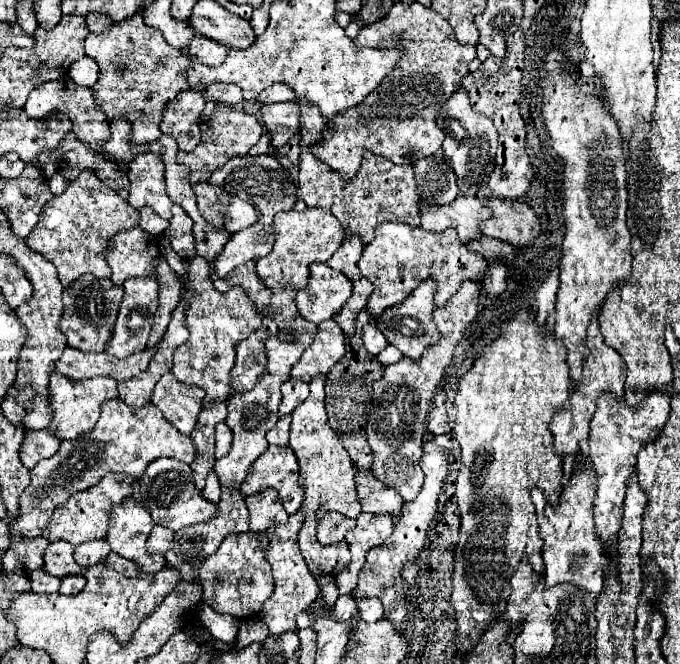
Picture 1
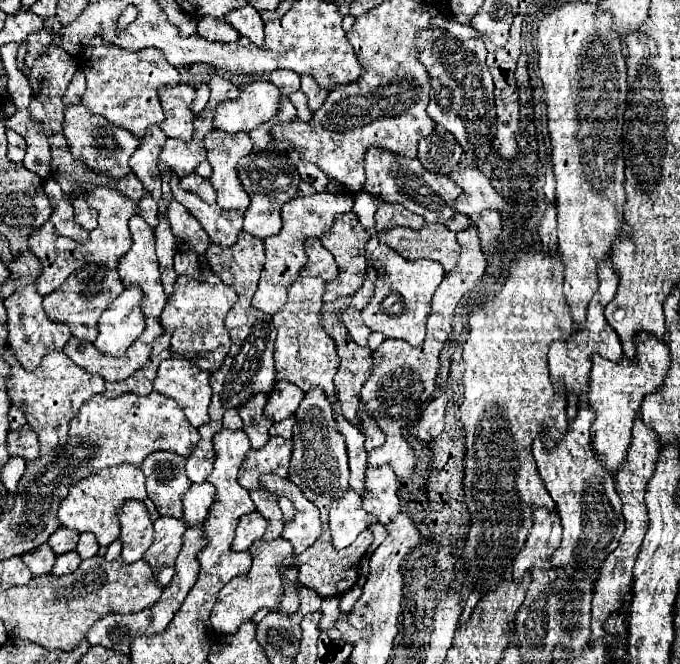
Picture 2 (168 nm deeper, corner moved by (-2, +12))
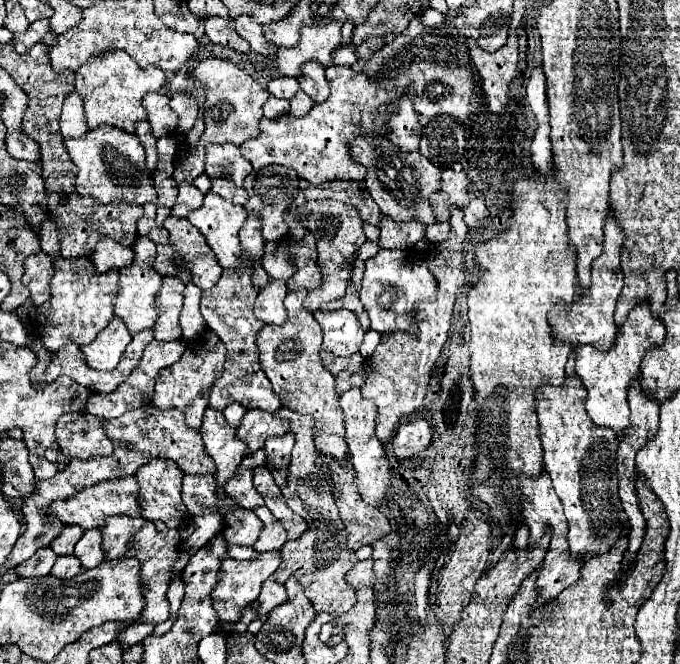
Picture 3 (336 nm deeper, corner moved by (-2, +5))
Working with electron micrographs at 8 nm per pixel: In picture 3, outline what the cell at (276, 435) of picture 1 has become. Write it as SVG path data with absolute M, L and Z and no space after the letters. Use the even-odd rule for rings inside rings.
M285 433L283 437L271 437L265 443L265 453L267 453L267 459L269 459L269 467L267 469L271 471L271 475L275 477L275 483L279 487L283 487L283 483L287 479L285 471L287 471L289 459L291 459L293 443L295 443L293 433Z

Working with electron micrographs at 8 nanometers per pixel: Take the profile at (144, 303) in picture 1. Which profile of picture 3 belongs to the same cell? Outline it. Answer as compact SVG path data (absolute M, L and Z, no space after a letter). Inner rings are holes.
M113 317L113 321L99 333L99 337L93 343L83 345L81 351L85 353L85 361L91 367L101 371L113 371L129 341L131 333L127 325L123 323L123 319Z

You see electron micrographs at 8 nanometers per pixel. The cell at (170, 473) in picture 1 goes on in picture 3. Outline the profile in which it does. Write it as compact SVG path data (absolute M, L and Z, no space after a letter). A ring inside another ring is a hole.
M151 459L149 463L143 465L137 473L139 481L139 497L141 497L141 509L139 515L145 519L161 519L168 528L178 528L185 525L190 518L187 507L181 501L181 479L183 471L179 465L171 459Z

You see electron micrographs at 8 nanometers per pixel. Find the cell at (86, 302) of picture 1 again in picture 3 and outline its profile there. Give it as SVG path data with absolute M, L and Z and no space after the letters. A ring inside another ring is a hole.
M73 257L55 261L55 275L51 281L51 299L37 307L37 321L43 327L43 345L59 351L65 343L89 345L113 319L113 299L119 291L119 271L95 275L93 263L87 257Z

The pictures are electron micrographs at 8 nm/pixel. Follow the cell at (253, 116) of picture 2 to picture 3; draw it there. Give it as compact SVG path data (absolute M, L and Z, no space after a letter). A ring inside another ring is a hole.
M209 57L201 63L197 63L191 69L191 75L201 81L207 89L207 101L203 107L203 117L205 117L205 133L201 135L197 155L185 153L183 157L177 157L175 161L175 173L173 179L177 183L191 183L197 175L201 175L201 163L205 155L205 145L207 143L235 143L241 145L247 139L257 137L259 131L259 121L263 119L263 105L269 99L269 91L263 89L251 75L243 73L243 69L235 67L229 61Z

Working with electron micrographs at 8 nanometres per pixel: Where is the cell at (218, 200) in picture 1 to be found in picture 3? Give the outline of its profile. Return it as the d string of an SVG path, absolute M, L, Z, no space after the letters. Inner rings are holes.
M179 183L179 195L173 207L173 215L187 217L191 209L197 209L203 205L205 193L201 193L193 183Z

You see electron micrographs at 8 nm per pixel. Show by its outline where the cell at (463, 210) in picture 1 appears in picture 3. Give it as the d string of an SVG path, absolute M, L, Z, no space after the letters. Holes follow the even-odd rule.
M357 137L351 141L351 157L355 163L367 167L365 187L379 205L381 213L389 215L395 221L421 221L425 225L437 223L437 217L431 207L431 195L441 191L441 171L431 165L423 155L399 151L397 145L391 145L387 139L365 139Z

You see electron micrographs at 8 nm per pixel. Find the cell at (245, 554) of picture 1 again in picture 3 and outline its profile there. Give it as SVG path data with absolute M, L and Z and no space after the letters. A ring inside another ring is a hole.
M239 509L239 511L231 511L231 515L227 515L223 537L229 545L253 547L253 543L257 541L261 531L263 531L263 523L259 521L259 517L249 509Z

